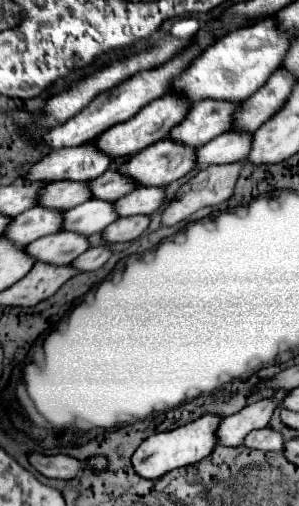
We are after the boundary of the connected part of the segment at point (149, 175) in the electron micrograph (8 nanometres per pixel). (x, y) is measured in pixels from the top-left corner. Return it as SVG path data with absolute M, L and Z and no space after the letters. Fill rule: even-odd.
M169 138L147 146L139 154L139 158L131 158L125 166L119 168L119 172L131 176L139 186L167 186L197 166L197 148L185 150L185 146L169 142ZM139 164L141 172L145 172L145 180L143 174L137 172ZM137 176L141 176L141 180Z

